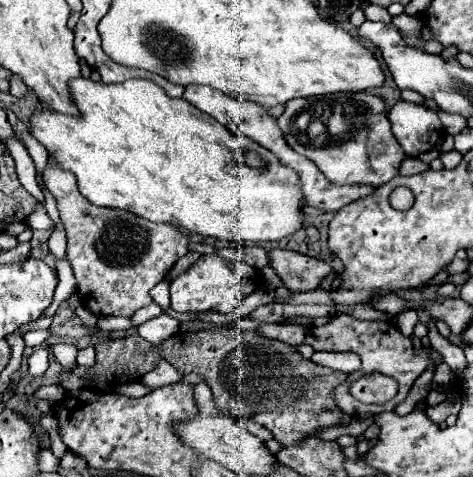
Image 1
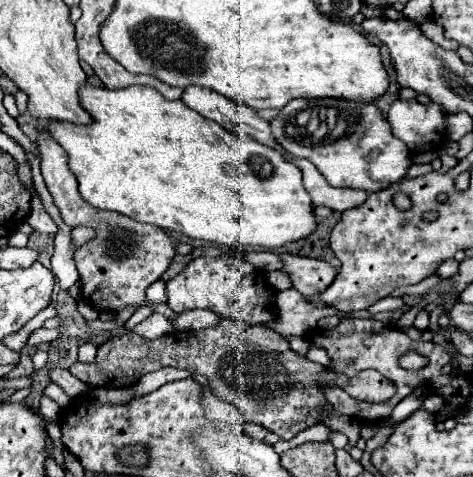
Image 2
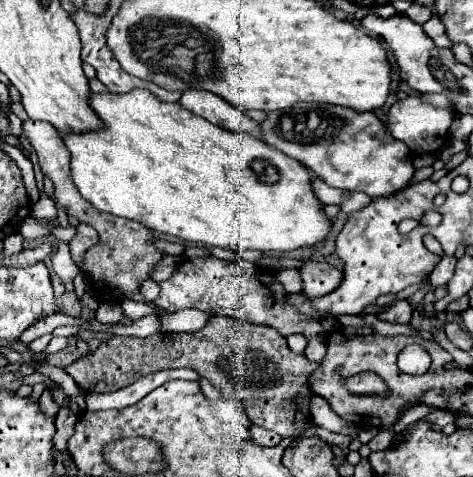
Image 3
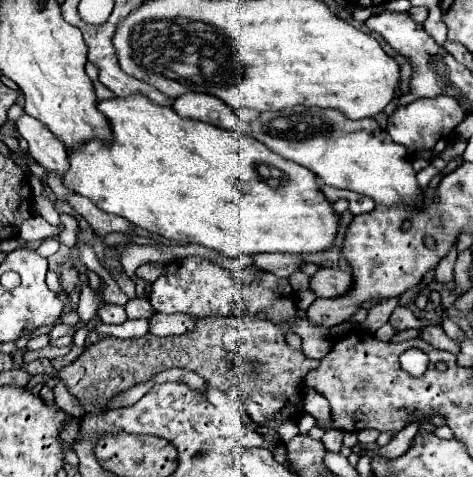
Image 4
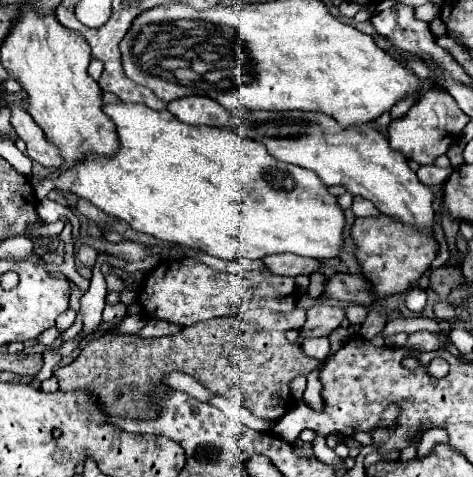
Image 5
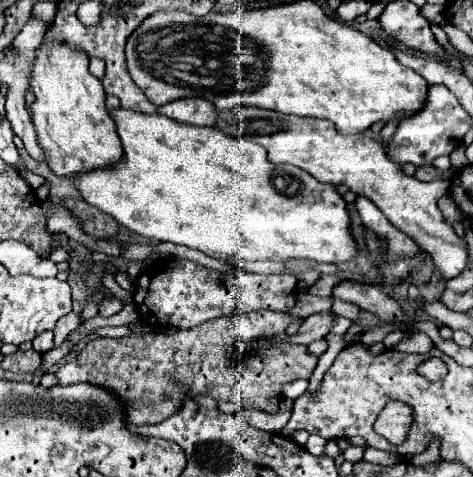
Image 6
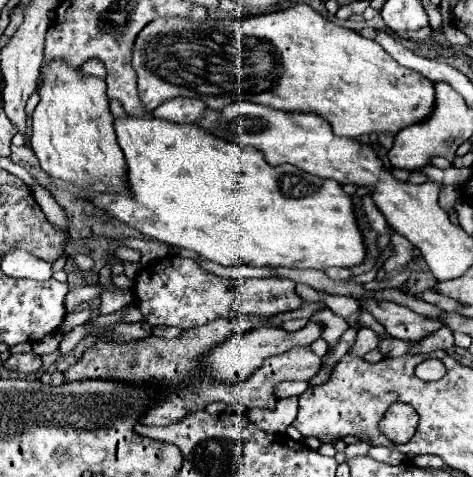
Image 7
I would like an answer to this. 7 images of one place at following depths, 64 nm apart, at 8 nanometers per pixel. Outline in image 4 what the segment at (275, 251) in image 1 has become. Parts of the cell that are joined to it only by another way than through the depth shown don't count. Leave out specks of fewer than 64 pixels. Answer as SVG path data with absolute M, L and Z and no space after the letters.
M320 266L316 274L310 276L310 290L318 298L340 296L346 292L346 288L350 288L350 284L352 284L350 272L342 272L342 270L328 268L328 266Z

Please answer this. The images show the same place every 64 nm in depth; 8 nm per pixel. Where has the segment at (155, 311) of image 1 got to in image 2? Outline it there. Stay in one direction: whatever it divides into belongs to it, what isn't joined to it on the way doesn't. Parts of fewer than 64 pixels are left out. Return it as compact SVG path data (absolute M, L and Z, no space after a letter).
M148 306L139 307L130 319L125 323L125 328L133 330L142 320L146 319L153 313L153 310Z

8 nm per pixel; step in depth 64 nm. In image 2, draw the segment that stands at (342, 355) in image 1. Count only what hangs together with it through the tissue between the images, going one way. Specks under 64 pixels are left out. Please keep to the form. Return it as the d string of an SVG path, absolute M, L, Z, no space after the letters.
M314 344L310 346L308 358L310 358L312 362L318 362L318 364L326 366L326 368L332 368L332 366L336 366L336 364L334 364L334 360L328 356L328 352L326 352L326 350L322 350L322 348L316 348Z

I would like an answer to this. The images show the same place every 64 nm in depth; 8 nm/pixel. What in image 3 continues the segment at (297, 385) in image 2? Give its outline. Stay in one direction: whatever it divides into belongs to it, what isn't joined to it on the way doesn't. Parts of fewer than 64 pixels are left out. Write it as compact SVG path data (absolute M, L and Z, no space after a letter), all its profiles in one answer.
M214 316L210 322L192 334L154 334L148 338L136 338L136 336L112 336L110 340L102 342L90 356L80 358L78 362L70 364L66 372L76 380L80 388L90 388L96 392L114 392L124 386L134 384L138 378L148 376L158 370L166 368L192 368L200 376L208 378L210 384L220 392L232 392L234 400L248 400L248 418L256 426L264 426L268 430L278 432L282 438L292 438L296 430L304 428L310 422L310 382L308 376L318 368L320 364L308 360L302 354L294 354L286 338L272 326L258 326L248 324L236 318L224 318Z

